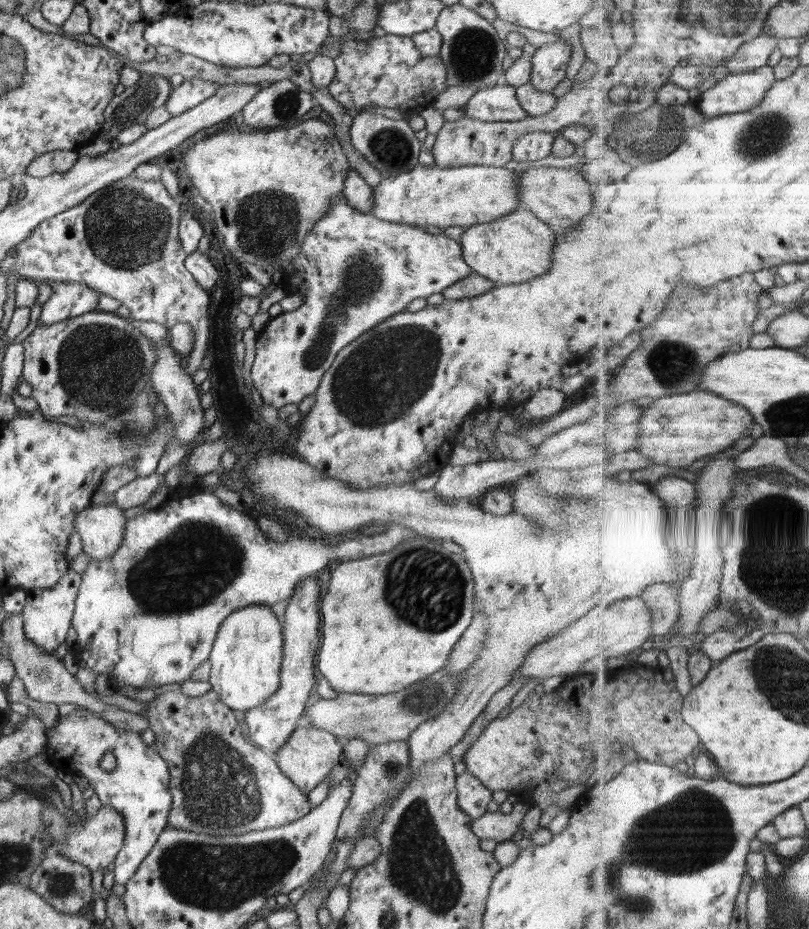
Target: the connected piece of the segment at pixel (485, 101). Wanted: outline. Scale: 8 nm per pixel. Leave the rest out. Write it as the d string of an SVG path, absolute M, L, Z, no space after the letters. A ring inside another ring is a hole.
M503 82L490 88L478 86L477 92L468 100L463 110L466 116L481 120L482 122L514 122L528 116L517 100L515 87Z

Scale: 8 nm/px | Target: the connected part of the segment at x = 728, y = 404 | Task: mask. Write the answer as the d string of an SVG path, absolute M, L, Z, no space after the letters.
M700 388L694 392L655 399L653 405L645 408L638 449L657 464L687 468L694 464L696 460L702 460L704 456L716 455L728 450L739 438L749 436L750 430L756 424L758 424L758 421L756 421L755 416L743 404L730 400L721 394Z

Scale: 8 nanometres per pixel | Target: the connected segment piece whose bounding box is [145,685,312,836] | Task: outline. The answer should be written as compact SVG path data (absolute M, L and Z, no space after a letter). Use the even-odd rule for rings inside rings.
M178 685L158 691L156 698L147 705L145 719L155 732L156 740L152 746L166 760L170 774L168 788L172 794L172 805L168 828L209 836L238 836L280 828L296 822L312 810L308 796L282 774L273 754L246 742L239 720L213 690L195 697L184 694Z

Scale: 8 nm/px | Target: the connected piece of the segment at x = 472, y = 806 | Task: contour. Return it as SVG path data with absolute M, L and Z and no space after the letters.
M470 772L460 774L455 780L459 808L472 820L482 817L493 799L493 791L483 786Z

